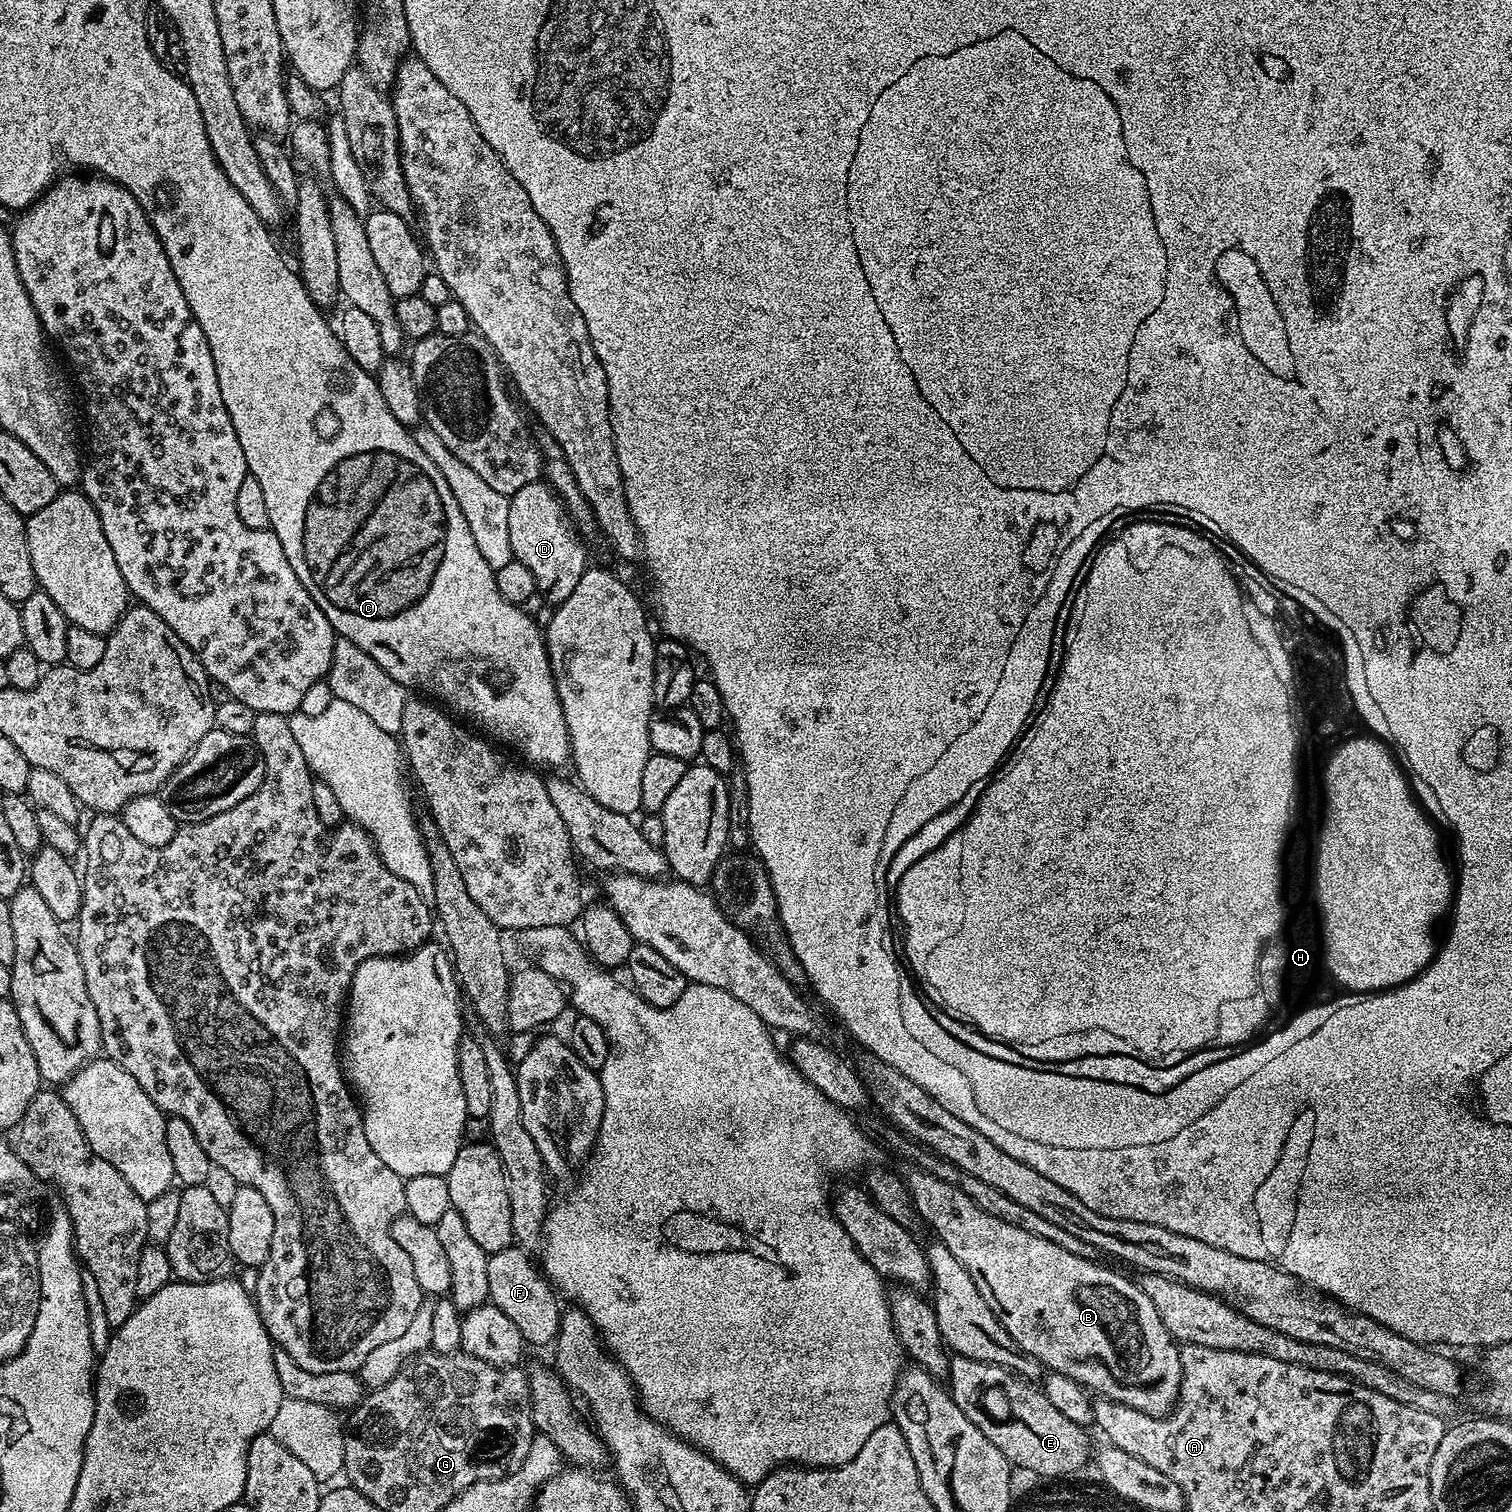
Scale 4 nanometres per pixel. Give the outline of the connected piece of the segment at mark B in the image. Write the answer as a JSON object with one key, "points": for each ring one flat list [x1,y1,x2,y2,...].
{"points":[[912,1170,909,1173,906,1176,907,1188,909,1194,912,1195,913,1206,917,1208,918,1214,922,1216,932,1232,936,1231,935,1239,944,1244,946,1250,950,1250,950,1254,954,1254,954,1258,958,1258,958,1262,962,1262,962,1266,966,1266,966,1274,970,1274,970,1278,974,1278,974,1286,978,1286,978,1294,982,1294,982,1298,986,1298,986,1306,990,1306,990,1310,994,1310,994,1314,998,1318,998,1322,1002,1322,1006,1334,1010,1334,1010,1338,1014,1338,1014,1342,1018,1342,1018,1346,1022,1346,1026,1355,1039,1360,1049,1373,1057,1372,1060,1375,1065,1375,1066,1378,1072,1379,1087,1389,1089,1393,1106,1400,1116,1400,1139,1412,1145,1412,1151,1416,1163,1416,1176,1407,1176,1399,1180,1397,1180,1383,1184,1369,1180,1361,1180,1344,1173,1340,1172,1335,1166,1330,1166,1326,1162,1326,1162,1318,1158,1318,1158,1310,1154,1310,1154,1302,1150,1302,1150,1298,1146,1298,1146,1294,1135,1279,1127,1280,1122,1273,1096,1264,1100,1262,1095,1259,1070,1254,1070,1250,1062,1250,1062,1246,1054,1246,1054,1242,1046,1242,1046,1238,1038,1238,1038,1234,1030,1234,1018,1226,1010,1226,1007,1222,1002,1222,1002,1218,994,1218,994,1214,986,1214,986,1210,982,1210,982,1206,978,1206,973,1200,966,1198,966,1194,962,1194,962,1190,950,1186,950,1182,942,1182,942,1178,934,1178,934,1174,919,1170]]}

